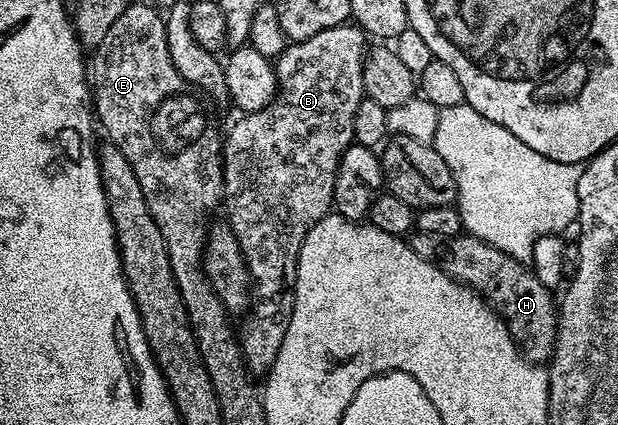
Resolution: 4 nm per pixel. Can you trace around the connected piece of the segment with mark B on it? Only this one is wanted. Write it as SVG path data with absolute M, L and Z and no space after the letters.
M348 22L338 24L329 30L321 30L321 34L313 34L313 38L305 38L288 43L287 49L281 53L274 61L275 76L278 80L277 98L271 101L263 109L256 112L248 112L240 115L240 120L231 128L231 133L226 133L222 141L223 146L223 202L222 207L227 208L227 220L231 233L237 238L241 246L241 254L247 263L247 269L251 275L251 287L253 289L253 303L249 309L250 315L255 315L256 320L251 320L247 328L239 328L237 339L243 347L243 354L247 358L247 366L252 373L265 374L273 366L277 350L281 350L281 338L285 338L287 329L287 319L291 315L291 307L295 301L295 279L297 278L297 266L299 265L299 255L301 246L305 242L305 234L309 234L311 227L319 221L322 216L328 215L332 211L335 198L335 175L339 165L339 156L345 154L347 147L353 143L354 118L357 117L358 107L365 99L363 91L363 62L367 59L369 51L369 40L362 28L354 23Z

